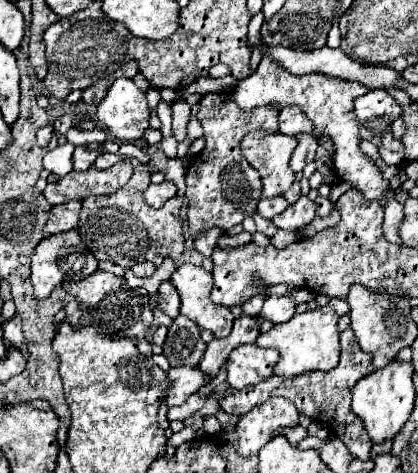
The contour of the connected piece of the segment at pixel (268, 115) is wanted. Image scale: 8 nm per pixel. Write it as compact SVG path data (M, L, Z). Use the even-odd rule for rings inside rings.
M228 92L202 96L198 120L204 126L206 148L192 158L192 164L186 172L188 222L192 238L210 228L230 230L244 218L256 214L262 180L260 174L240 154L240 140L252 130L278 130L278 114L278 108L252 108L252 112L240 112L232 100L232 94Z

